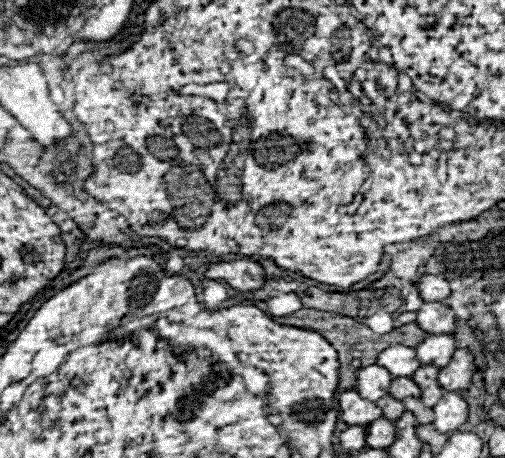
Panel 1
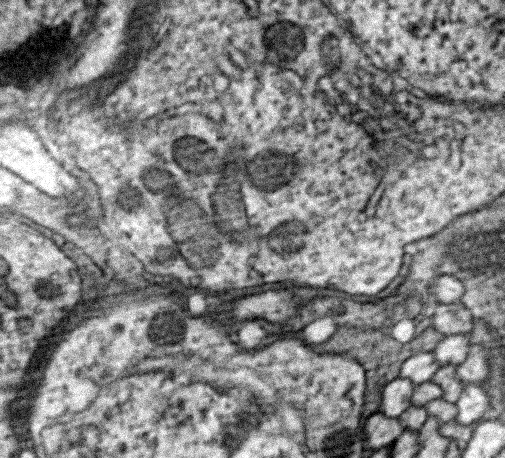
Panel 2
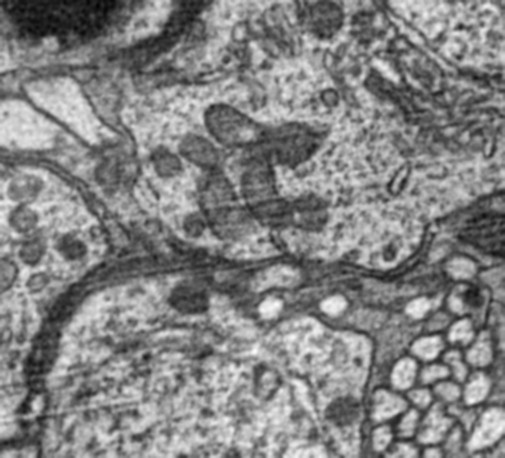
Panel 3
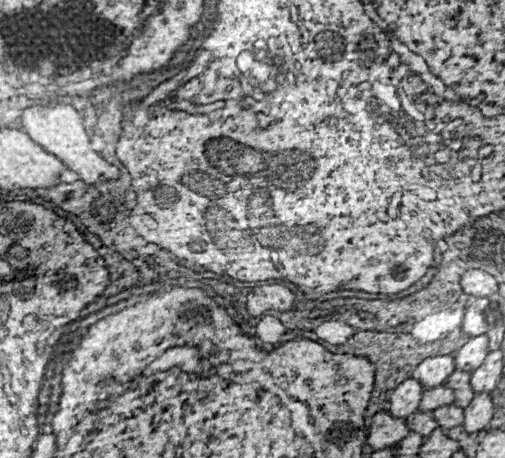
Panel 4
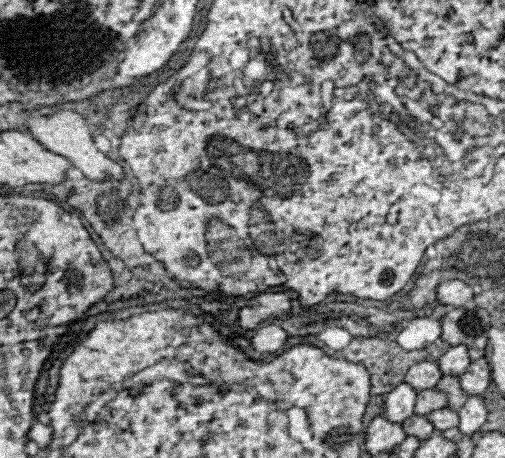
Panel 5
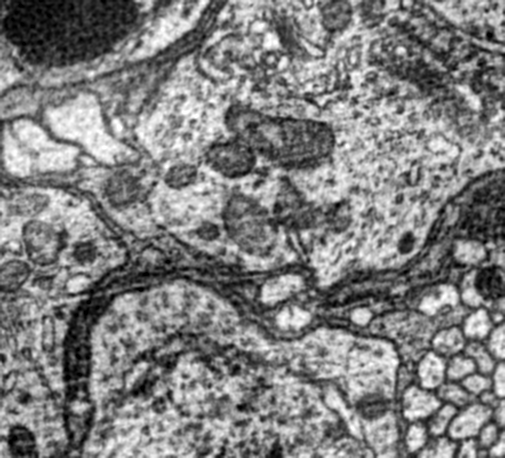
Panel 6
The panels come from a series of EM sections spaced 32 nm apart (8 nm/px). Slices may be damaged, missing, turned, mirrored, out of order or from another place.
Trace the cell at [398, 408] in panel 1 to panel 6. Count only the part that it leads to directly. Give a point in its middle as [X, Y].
[454, 394]

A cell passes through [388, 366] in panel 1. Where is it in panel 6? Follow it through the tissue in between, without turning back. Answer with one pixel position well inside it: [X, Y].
[450, 341]

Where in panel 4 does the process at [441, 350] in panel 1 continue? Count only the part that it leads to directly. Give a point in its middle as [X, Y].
[474, 353]

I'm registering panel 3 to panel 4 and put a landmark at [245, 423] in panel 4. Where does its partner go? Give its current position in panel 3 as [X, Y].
[242, 400]

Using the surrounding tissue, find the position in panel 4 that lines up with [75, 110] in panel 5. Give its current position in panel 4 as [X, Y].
[75, 109]

